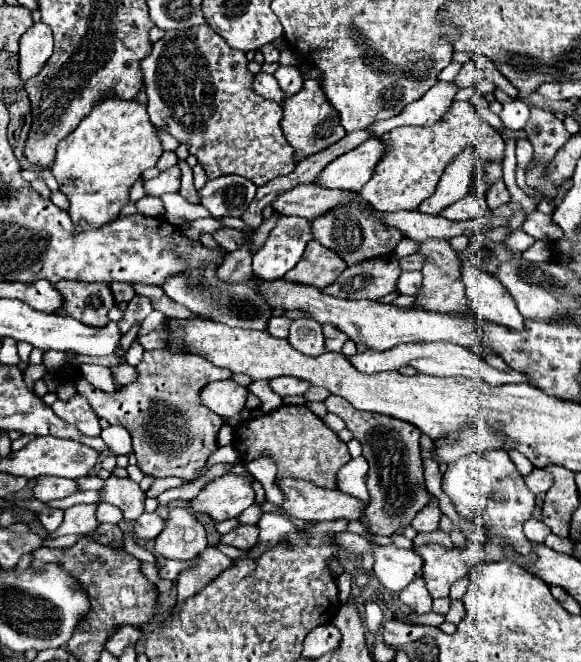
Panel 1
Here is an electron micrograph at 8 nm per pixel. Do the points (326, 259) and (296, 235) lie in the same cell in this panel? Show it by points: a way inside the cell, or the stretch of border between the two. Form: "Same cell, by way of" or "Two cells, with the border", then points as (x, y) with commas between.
Two cells, with the border (282, 279), (289, 271), (292, 271), (292, 268), (296, 267), (296, 264), (299, 264), (304, 250), (313, 239)

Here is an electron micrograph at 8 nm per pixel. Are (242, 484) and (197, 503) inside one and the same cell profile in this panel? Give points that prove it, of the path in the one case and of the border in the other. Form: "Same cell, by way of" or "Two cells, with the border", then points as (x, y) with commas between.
Same cell, by way of (219, 491)

